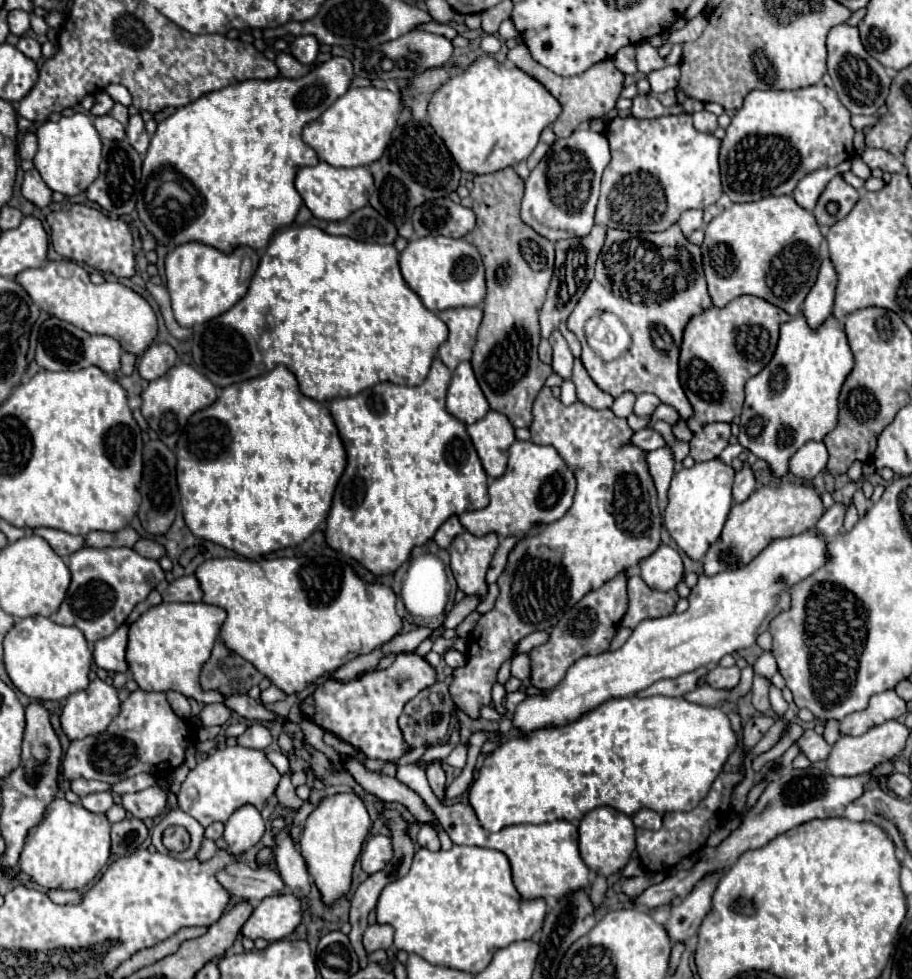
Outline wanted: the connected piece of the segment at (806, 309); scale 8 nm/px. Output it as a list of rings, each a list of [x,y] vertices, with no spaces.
[[[824,258],[818,278],[802,304],[802,314],[806,314],[806,320],[810,322],[810,326],[820,326],[832,314],[836,282],[838,278],[836,278],[834,266],[830,258]]]

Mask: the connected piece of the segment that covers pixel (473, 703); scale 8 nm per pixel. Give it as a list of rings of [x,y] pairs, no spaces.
[[[544,386],[534,400],[532,406],[532,424],[530,434],[534,444],[550,444],[558,450],[558,454],[566,460],[570,470],[576,476],[578,488],[574,496],[574,504],[570,510],[556,522],[538,526],[534,532],[522,536],[508,556],[508,564],[498,578],[500,594],[490,612],[480,616],[468,640],[468,660],[466,666],[454,670],[454,680],[450,684],[450,696],[454,704],[466,712],[470,718],[480,716],[480,708],[492,704],[492,684],[496,682],[498,668],[502,662],[510,660],[514,654],[514,646],[526,634],[536,630],[550,632],[554,622],[562,618],[570,606],[574,606],[582,596],[590,590],[596,590],[622,570],[630,570],[640,564],[642,558],[648,558],[660,546],[660,530],[662,530],[662,514],[658,510],[656,488],[652,476],[648,474],[646,452],[638,446],[630,444],[634,430],[628,426],[626,418],[614,416],[610,408],[596,410],[580,400],[570,406],[564,406],[558,398],[552,396],[550,388]]]

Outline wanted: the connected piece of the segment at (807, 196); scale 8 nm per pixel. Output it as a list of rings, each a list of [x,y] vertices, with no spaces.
[[[846,160],[835,168],[820,168],[810,172],[806,178],[802,178],[794,190],[794,200],[806,208],[806,210],[814,210],[820,194],[824,192],[826,184],[830,182],[830,178],[834,174],[845,173],[851,168],[850,160]]]

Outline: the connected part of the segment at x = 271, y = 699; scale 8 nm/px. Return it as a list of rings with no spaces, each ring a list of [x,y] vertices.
[[[271,685],[266,690],[261,692],[261,701],[264,705],[274,703],[279,700],[283,700],[287,697],[281,690]]]

